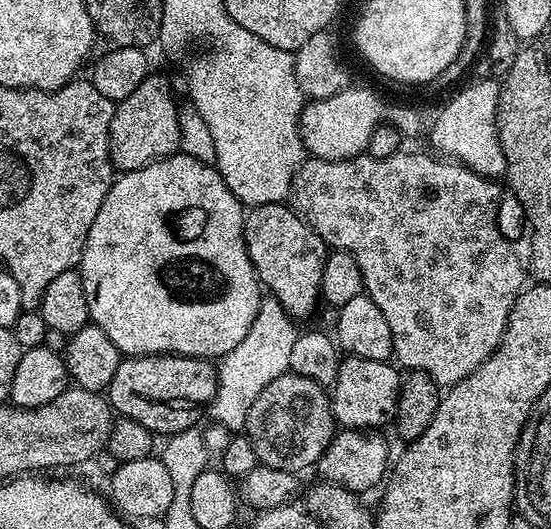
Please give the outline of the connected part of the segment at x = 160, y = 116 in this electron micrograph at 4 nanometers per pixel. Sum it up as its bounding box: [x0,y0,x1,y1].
[109,73,180,172]

